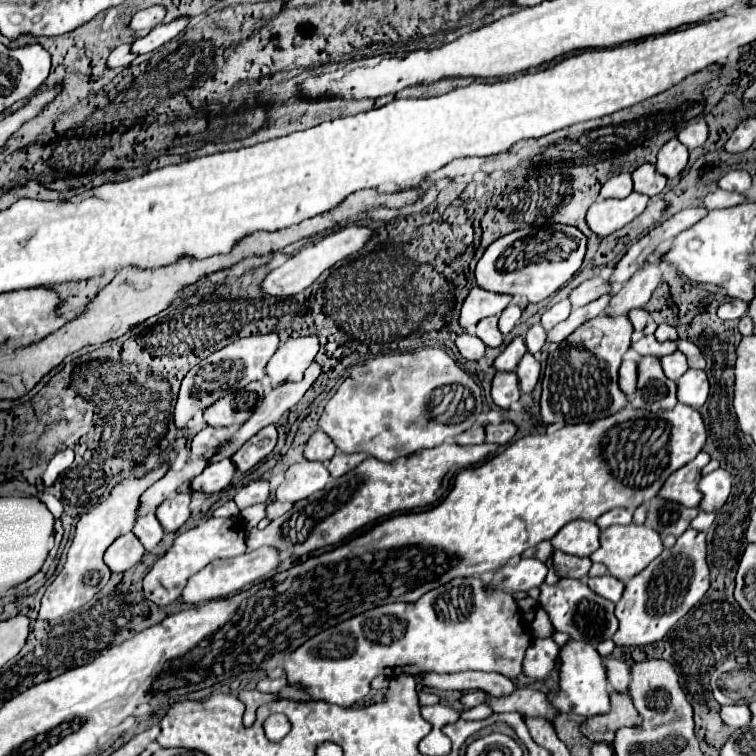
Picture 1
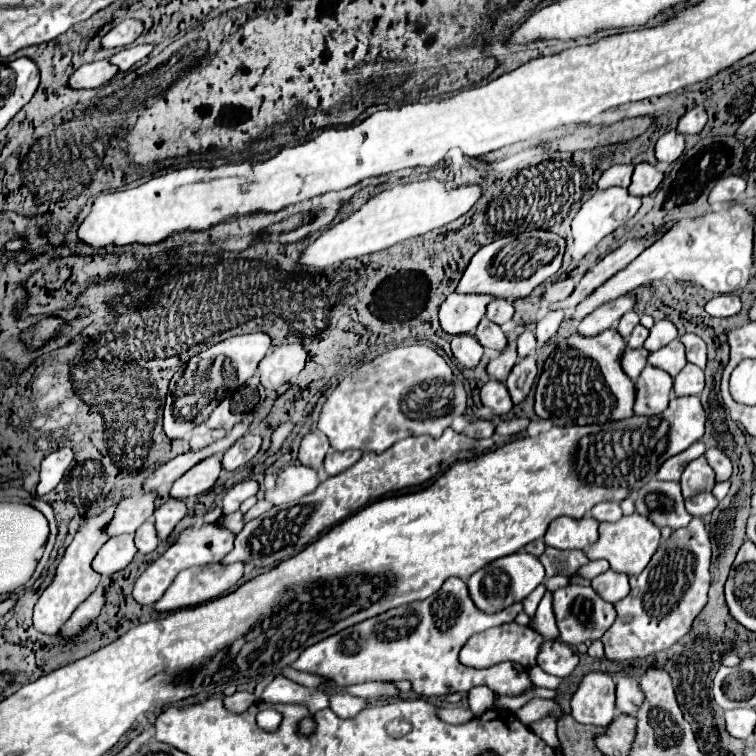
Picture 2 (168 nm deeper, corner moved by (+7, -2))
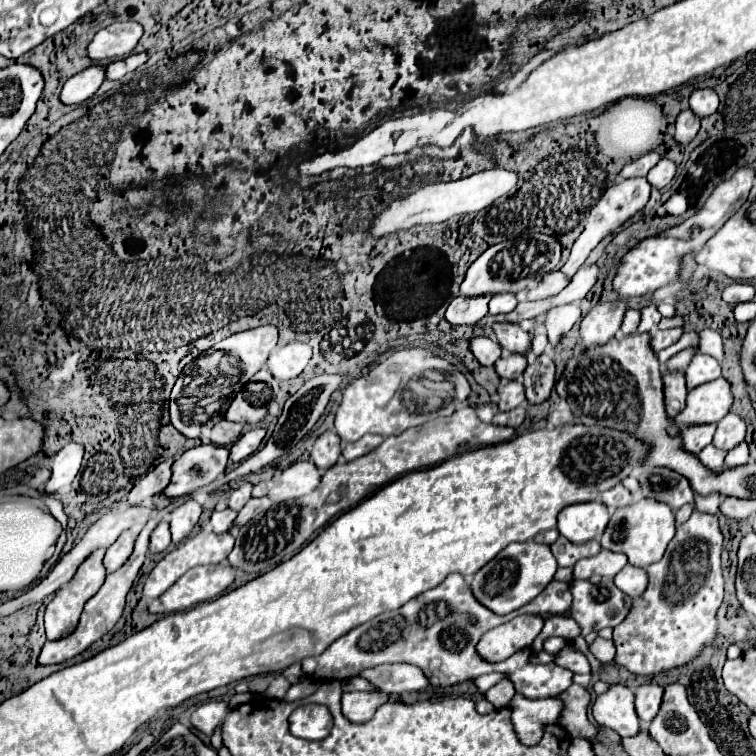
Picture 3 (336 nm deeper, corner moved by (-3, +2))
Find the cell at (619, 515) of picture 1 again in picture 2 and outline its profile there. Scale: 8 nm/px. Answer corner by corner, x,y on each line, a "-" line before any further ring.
602,502
592,508
590,516
598,522
614,522
614,520
622,518
622,510
620,510
620,504
616,504
616,502

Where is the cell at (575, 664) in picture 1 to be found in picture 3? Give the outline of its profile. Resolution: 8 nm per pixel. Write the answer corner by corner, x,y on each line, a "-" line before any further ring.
622,684
600,694
592,704
592,712
600,726
618,732
622,738
640,732
640,718
634,710
634,692

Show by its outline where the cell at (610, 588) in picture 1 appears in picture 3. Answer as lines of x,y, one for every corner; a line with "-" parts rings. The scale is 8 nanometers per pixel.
626,564
616,576
614,576
616,586
626,592
630,598
638,598
646,586
648,586
648,574
642,568
636,568
632,564

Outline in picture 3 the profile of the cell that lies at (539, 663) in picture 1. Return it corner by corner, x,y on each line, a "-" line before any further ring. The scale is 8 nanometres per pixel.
568,644
564,650
558,652
556,664
562,666
562,668
572,670
576,674
590,674
590,662
588,662
588,658
580,650
576,650
572,644

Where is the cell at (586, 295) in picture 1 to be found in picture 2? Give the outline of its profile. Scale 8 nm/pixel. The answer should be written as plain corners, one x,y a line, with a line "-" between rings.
566,278
566,280
558,280
558,282
552,282
548,288
546,288
546,294
544,294
544,302
546,304
552,304
552,302
560,302
560,300
566,300
576,288
576,282
572,278

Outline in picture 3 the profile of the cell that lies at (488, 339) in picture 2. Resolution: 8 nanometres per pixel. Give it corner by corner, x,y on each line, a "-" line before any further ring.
494,324
494,334
500,346
514,354
528,354
530,352
530,336
518,324

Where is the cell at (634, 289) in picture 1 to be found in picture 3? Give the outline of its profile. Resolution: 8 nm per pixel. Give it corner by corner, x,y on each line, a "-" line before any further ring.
606,302
594,306
580,322
582,348
592,348
612,340
622,324
626,308
628,306
624,302

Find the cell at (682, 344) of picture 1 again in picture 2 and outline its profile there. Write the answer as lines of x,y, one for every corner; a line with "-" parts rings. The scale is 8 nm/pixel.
684,334
680,336
684,348
686,348
686,360
704,368
706,366
706,344
702,338
698,338
696,334

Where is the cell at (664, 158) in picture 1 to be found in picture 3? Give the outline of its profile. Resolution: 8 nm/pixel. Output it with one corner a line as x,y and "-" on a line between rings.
688,108
688,110
682,110
676,118
676,132
674,132
674,138
676,142
680,144
688,144
700,130
700,118

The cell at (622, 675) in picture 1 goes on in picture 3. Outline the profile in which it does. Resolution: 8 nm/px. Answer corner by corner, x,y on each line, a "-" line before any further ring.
644,684
636,688
636,712
642,720
642,726
648,726
656,712
660,710
660,700
664,696
664,688
658,684

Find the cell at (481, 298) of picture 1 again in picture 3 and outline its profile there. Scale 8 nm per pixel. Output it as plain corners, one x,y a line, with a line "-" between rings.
458,296
450,302
450,306
446,310
446,320
454,326
456,324
476,326
480,322
480,318
484,318
488,314
488,302
490,302
490,296
478,296
478,298

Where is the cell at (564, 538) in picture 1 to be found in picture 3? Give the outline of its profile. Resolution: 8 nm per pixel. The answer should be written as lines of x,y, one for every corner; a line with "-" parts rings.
594,500
584,504
570,504
558,516
558,532
570,542
588,542
600,538
610,520
608,508

